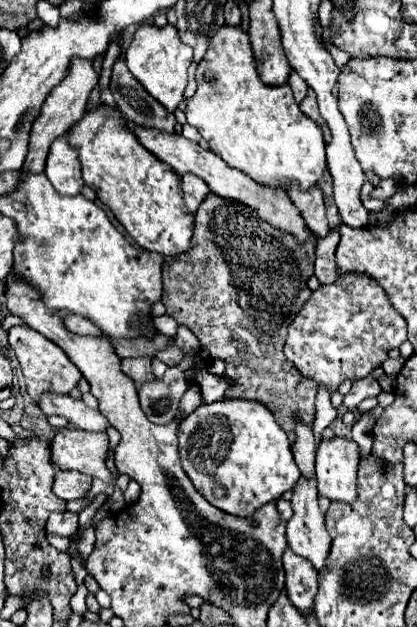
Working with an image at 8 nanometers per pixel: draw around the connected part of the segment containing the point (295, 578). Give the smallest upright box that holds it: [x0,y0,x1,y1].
[282,549,318,611]

